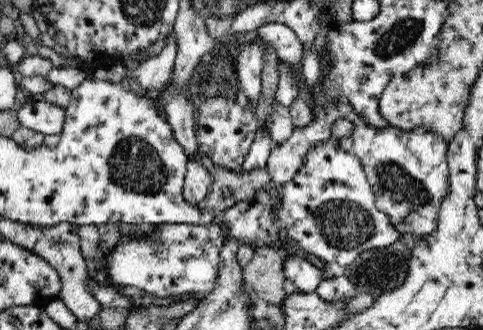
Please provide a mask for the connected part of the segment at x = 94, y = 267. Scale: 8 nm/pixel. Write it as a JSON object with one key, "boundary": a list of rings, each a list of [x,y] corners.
{"boundary":[[[81,225],[78,227],[80,236],[80,249],[83,258],[88,265],[88,275],[101,283],[107,282],[102,270],[105,269],[103,257],[99,252],[100,234],[98,228],[93,225]]]}

